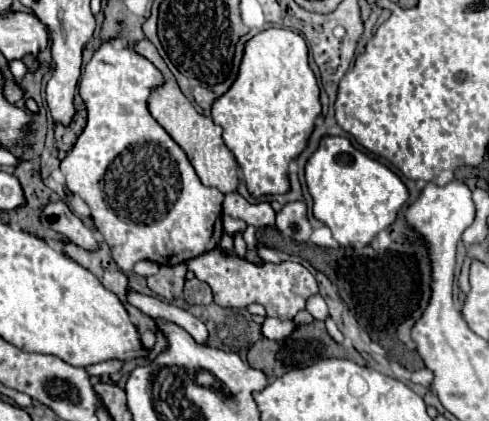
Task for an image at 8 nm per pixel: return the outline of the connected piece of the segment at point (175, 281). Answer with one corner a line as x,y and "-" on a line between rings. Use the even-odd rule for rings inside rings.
174,265
174,267
160,267
160,271
152,277
148,277
148,287
168,301
174,301
182,297
184,281
186,281
186,265

